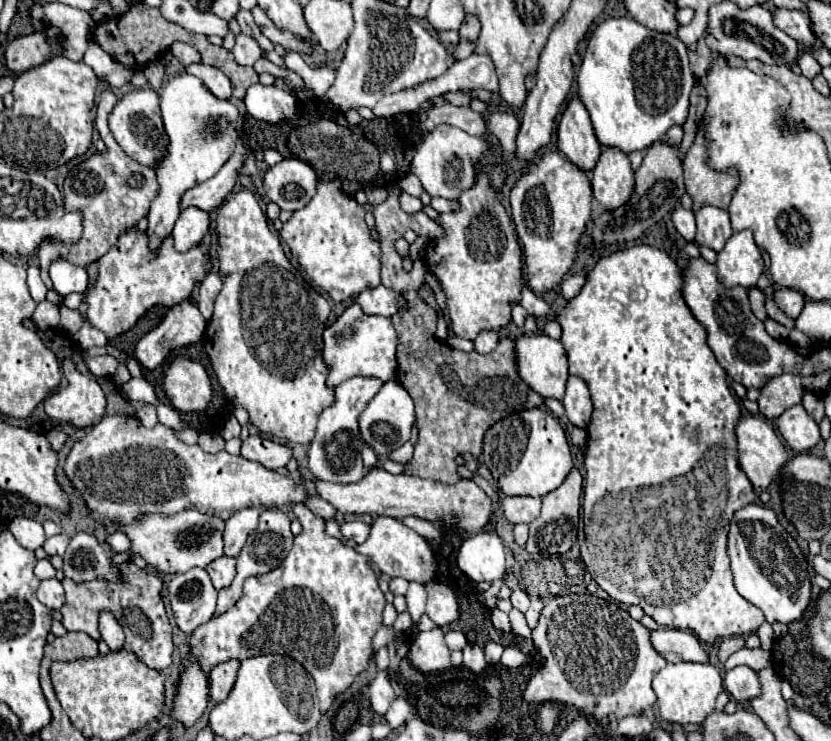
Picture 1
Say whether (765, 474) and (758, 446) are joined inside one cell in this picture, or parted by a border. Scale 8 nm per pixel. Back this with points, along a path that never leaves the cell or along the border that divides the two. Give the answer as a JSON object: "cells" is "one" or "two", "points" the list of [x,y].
{"cells":"one","points":[[766,459]]}

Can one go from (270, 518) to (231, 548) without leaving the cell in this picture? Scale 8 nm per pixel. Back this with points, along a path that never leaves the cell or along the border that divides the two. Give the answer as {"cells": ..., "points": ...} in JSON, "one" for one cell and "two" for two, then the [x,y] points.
{"cells":"two","points":[[237,558],[240,551],[244,548],[248,537],[256,531],[263,508]]}

